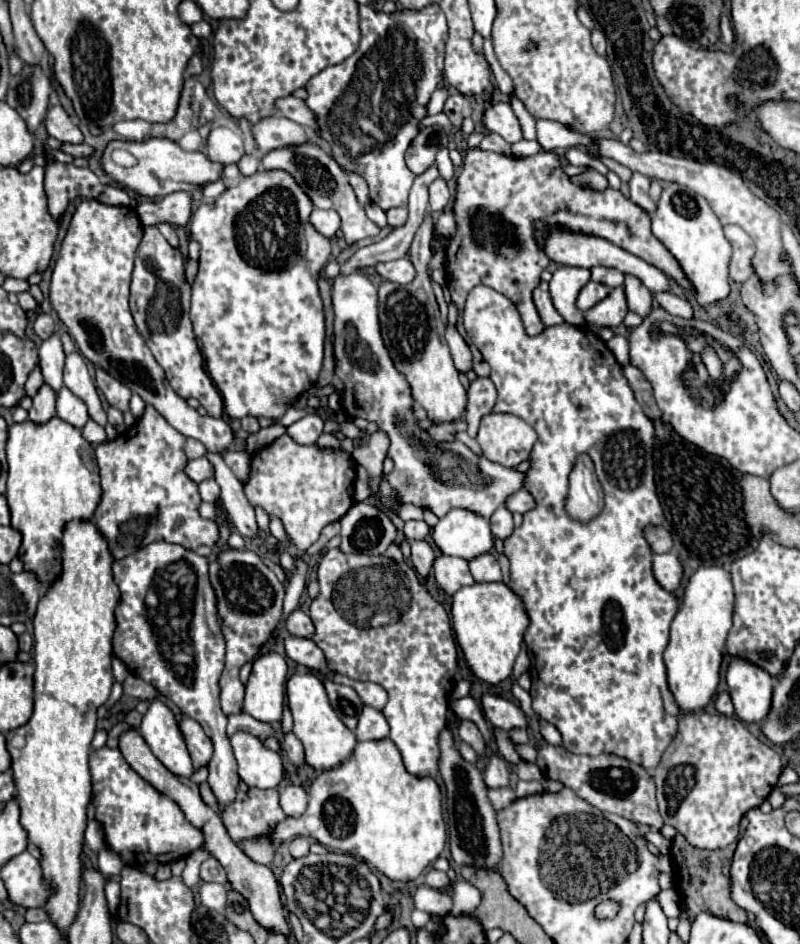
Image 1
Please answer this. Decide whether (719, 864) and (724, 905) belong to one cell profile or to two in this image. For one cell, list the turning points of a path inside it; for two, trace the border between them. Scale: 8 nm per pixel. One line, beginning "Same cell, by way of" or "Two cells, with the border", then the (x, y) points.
Same cell, by way of (720, 888)

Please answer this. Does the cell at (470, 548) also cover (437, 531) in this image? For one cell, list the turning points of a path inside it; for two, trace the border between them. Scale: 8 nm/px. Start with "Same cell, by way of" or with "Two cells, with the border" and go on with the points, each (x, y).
Same cell, by way of (454, 542)

